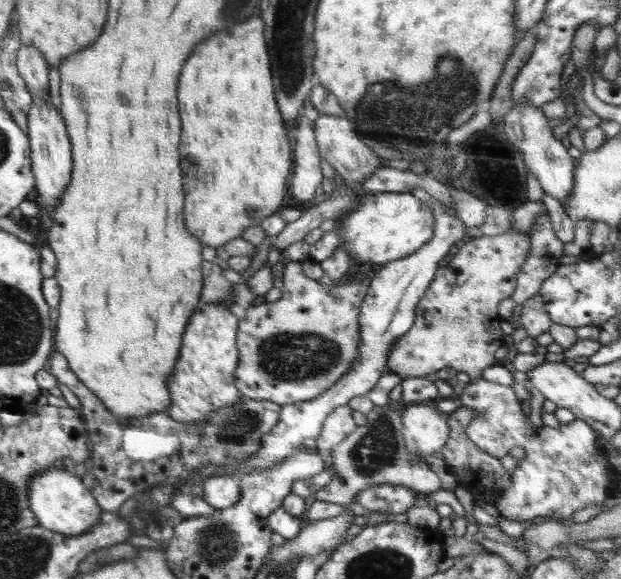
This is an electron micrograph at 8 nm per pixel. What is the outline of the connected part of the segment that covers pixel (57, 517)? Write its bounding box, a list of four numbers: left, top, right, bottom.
[27,466,102,536]

